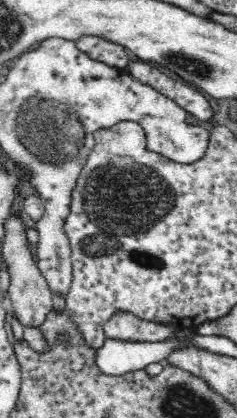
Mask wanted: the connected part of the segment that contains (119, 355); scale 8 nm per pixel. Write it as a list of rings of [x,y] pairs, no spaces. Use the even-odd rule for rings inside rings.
[[[105,339],[93,355],[94,363],[100,373],[104,375],[128,375],[130,371],[142,370],[151,363],[162,361],[163,357],[176,346],[181,346],[179,341],[158,341],[156,343],[128,343],[127,341],[114,341]]]

